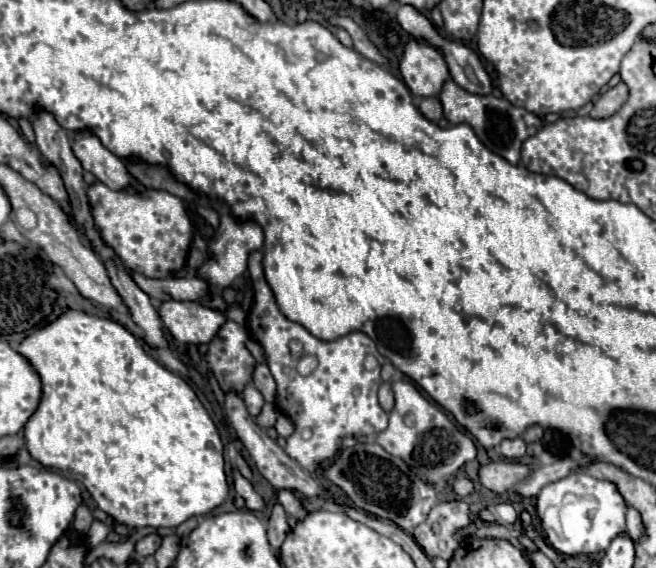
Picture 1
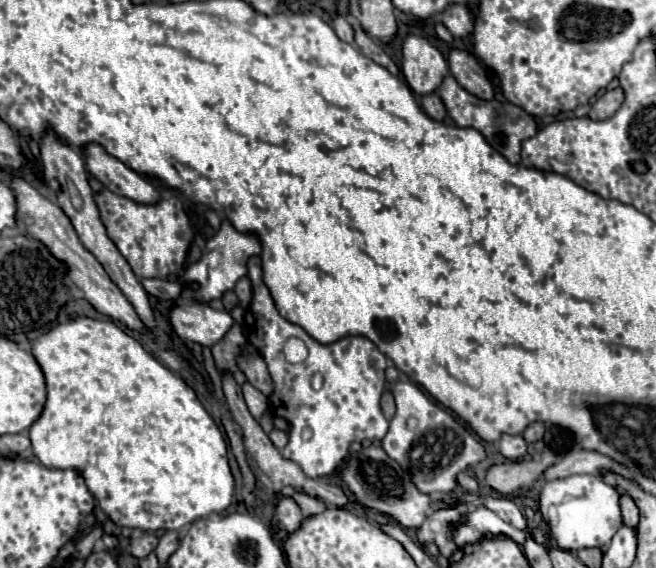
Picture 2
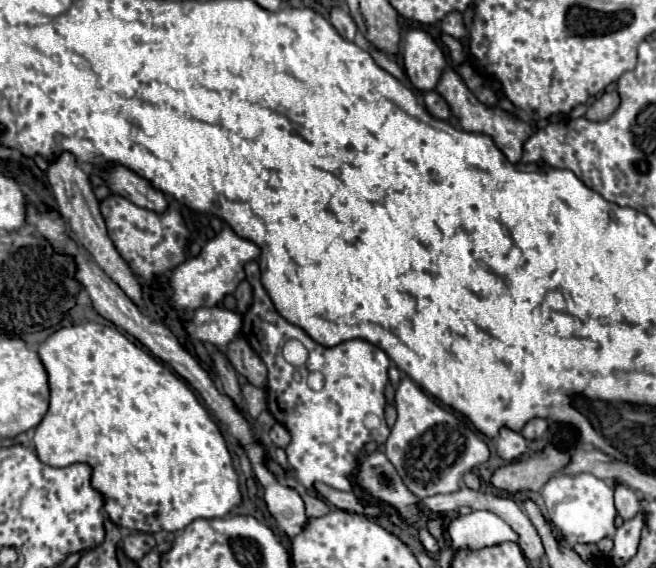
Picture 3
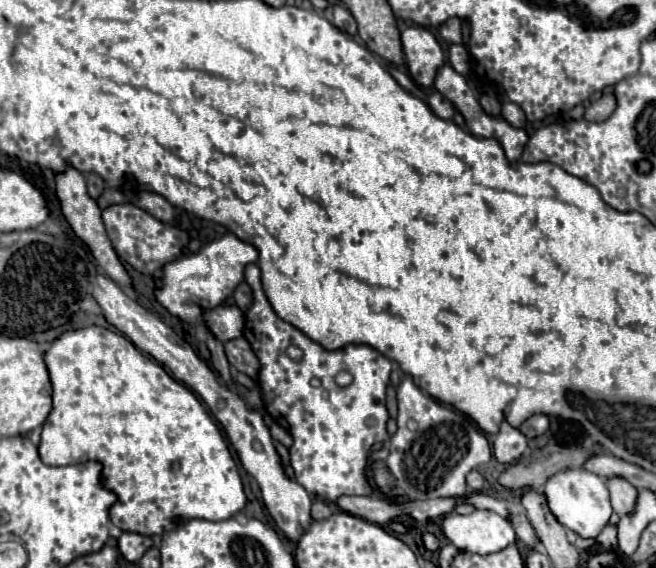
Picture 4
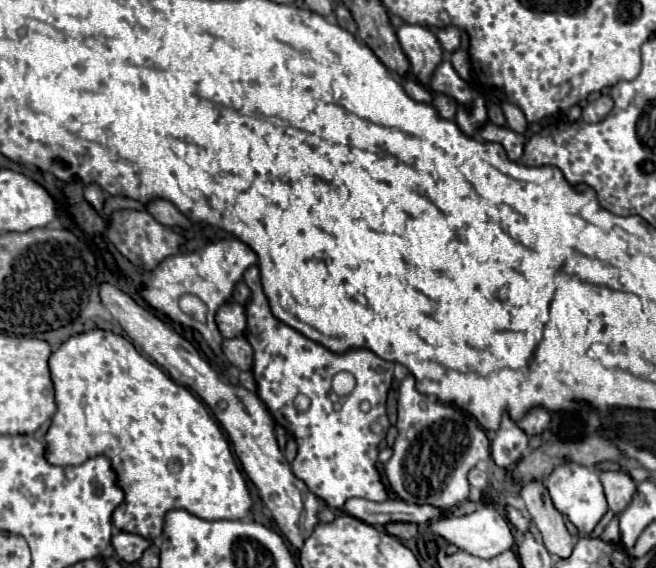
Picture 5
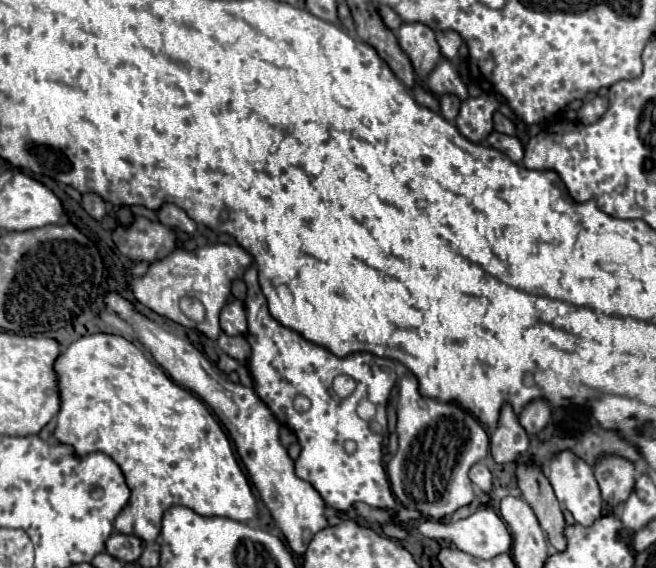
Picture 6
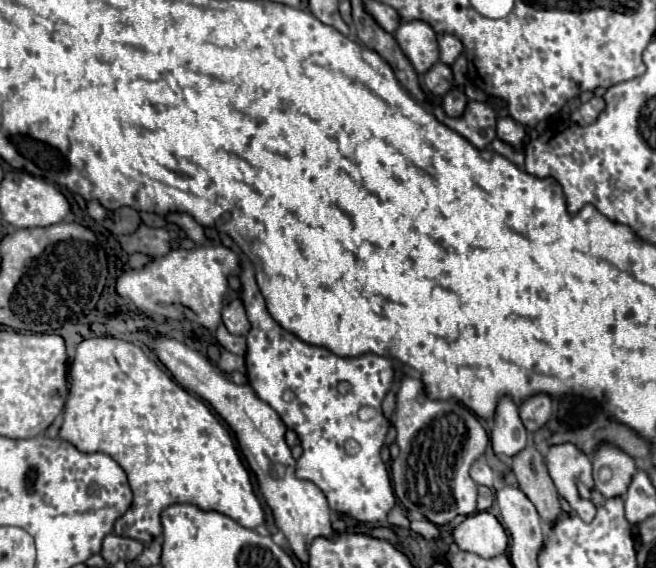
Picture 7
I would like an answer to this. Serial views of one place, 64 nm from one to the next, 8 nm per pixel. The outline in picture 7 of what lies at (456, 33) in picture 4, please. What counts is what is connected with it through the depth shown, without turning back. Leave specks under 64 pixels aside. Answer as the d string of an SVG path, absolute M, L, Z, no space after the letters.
M438 34L438 46L440 46L440 60L448 66L452 66L452 62L462 52L462 42L452 34Z

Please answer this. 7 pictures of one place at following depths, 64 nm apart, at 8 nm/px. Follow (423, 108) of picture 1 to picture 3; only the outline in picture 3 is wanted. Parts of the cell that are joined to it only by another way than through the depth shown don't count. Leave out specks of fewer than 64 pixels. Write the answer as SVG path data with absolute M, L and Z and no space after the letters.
M426 92L424 94L424 106L438 120L448 120L448 116L450 116L450 108L438 92Z

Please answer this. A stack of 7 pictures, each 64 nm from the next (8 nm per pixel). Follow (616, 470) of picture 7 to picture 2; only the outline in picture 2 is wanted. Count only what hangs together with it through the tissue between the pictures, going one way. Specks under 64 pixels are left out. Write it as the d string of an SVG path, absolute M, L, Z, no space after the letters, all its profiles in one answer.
M622 496L620 498L620 508L622 508L622 516L624 516L624 524L630 528L638 526L638 508L634 504L634 500L630 496Z

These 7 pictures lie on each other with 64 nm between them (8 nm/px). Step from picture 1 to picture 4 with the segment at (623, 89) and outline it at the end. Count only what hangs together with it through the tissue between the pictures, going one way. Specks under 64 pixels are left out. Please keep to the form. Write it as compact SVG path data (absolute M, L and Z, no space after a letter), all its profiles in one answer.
M602 94L596 102L592 102L588 108L586 108L586 114L584 118L590 120L590 122L602 122L606 120L616 108L616 98L614 94Z

